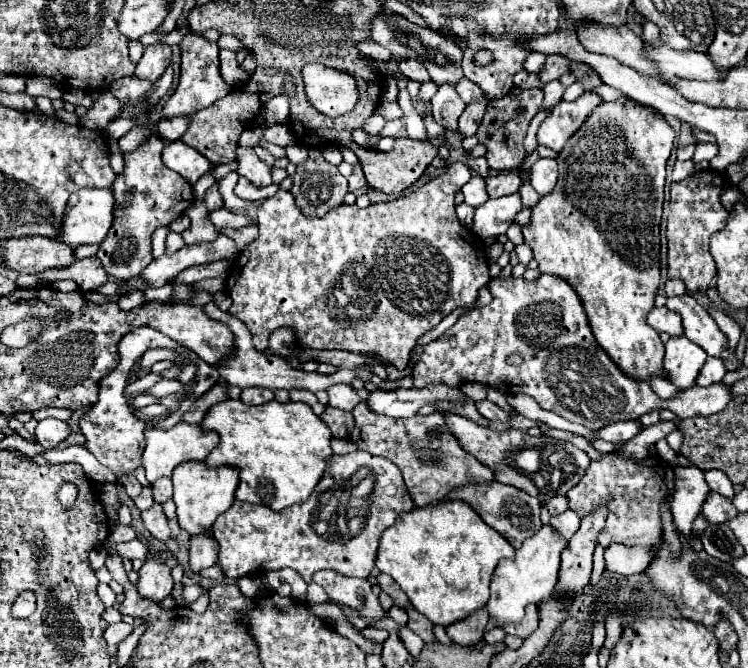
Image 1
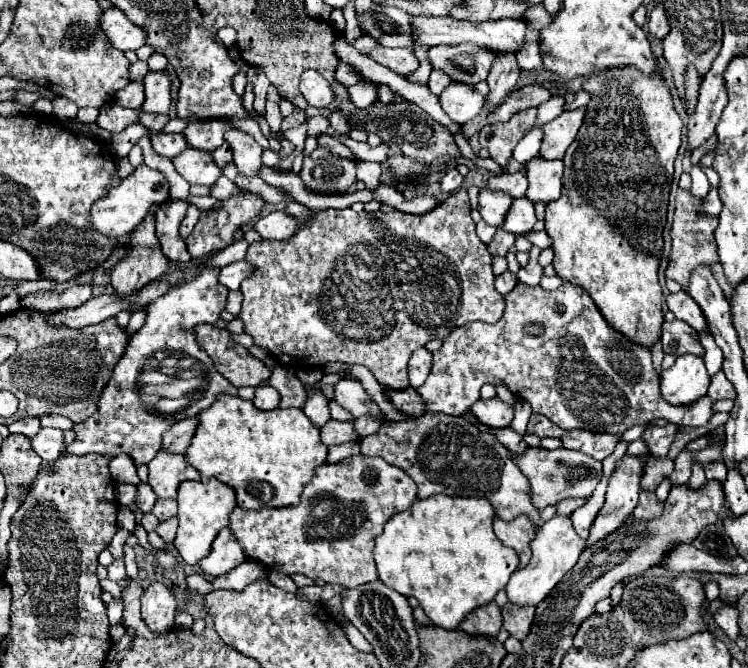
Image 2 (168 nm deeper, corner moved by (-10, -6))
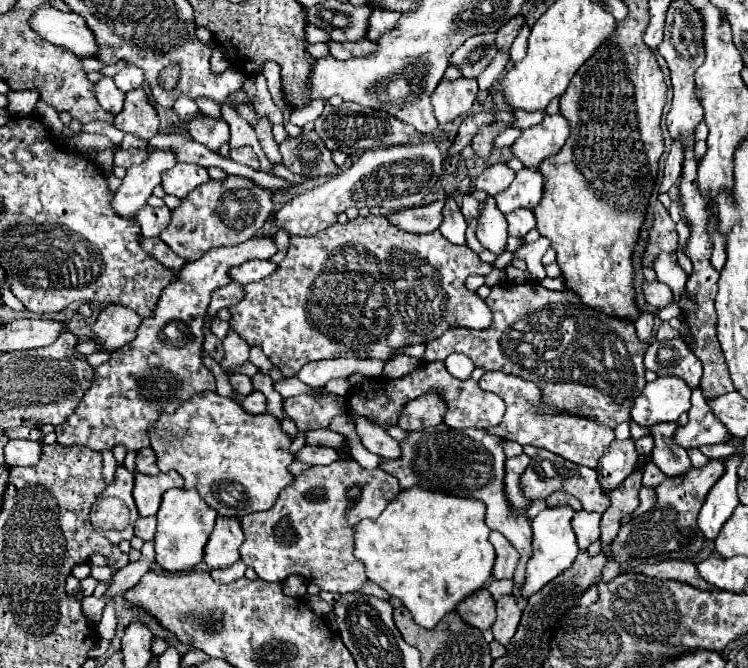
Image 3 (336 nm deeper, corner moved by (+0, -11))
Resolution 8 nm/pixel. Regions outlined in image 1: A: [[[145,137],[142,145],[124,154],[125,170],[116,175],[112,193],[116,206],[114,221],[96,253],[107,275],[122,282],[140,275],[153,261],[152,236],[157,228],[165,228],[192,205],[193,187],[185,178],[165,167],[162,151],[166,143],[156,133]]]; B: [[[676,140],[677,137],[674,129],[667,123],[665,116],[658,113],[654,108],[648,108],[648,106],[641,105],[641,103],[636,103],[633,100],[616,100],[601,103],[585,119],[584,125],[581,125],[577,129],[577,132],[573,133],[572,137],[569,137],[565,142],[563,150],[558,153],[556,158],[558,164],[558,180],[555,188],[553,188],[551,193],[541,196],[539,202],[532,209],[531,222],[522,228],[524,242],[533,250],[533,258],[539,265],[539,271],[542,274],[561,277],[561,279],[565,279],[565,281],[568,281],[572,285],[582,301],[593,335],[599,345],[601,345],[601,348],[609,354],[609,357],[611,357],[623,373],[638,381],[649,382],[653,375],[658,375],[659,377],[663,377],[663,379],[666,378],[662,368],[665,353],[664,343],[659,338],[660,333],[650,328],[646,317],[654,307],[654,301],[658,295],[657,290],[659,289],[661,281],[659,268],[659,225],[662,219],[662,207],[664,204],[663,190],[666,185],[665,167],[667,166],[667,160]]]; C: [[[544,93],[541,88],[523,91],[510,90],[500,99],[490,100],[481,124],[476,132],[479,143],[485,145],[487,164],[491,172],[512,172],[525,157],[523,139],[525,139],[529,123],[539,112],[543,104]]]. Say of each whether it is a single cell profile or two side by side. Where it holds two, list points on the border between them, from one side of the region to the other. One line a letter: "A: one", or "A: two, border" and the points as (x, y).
A: one
B: one
C: one

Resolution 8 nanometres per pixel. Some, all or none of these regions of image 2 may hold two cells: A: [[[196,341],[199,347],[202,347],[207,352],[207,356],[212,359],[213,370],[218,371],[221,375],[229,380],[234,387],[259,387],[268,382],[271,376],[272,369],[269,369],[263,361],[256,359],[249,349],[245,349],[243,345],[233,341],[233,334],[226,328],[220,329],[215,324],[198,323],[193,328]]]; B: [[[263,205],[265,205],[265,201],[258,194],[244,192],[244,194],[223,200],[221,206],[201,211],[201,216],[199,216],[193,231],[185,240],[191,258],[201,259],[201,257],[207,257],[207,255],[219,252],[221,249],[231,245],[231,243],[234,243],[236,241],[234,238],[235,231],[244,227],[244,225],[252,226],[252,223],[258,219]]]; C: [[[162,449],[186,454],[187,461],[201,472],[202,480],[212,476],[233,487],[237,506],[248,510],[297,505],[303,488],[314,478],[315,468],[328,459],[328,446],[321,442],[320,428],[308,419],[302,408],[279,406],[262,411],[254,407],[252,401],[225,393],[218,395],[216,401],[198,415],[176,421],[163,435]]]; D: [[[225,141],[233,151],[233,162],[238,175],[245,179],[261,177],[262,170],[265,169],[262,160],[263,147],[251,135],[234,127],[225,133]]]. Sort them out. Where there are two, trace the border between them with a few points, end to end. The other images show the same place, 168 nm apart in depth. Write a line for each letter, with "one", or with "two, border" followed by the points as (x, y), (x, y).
A: one
B: one
C: two, border (198, 415), (198, 424), (185, 450), (186, 453)
D: one

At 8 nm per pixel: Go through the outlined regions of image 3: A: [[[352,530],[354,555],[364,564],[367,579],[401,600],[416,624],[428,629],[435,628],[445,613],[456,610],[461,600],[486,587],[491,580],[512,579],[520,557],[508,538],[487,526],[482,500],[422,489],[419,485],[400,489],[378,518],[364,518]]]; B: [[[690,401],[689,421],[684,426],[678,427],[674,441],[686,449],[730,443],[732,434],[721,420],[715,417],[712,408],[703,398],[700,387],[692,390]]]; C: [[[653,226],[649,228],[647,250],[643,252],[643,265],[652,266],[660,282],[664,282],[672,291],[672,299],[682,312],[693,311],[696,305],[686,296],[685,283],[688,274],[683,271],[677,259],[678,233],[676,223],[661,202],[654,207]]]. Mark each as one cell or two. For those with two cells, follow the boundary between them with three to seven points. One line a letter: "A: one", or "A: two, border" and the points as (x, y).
A: two, border (491, 531), (489, 533), (489, 540), (494, 555), (490, 571), (492, 579)
B: one
C: two, border (675, 251), (661, 251), (654, 258), (652, 266)

